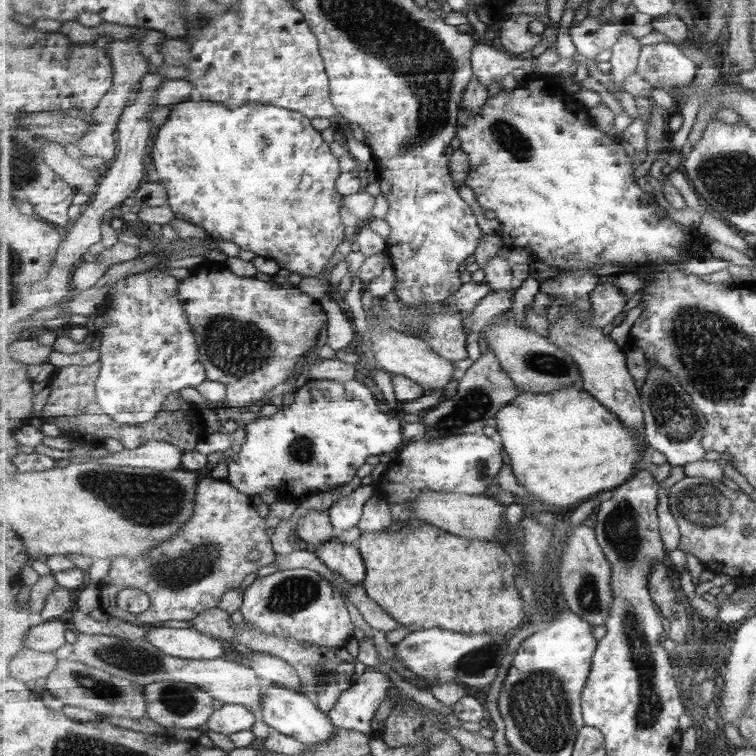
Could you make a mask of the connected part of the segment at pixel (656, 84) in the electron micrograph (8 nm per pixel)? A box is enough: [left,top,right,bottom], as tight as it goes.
[637,43,698,90]

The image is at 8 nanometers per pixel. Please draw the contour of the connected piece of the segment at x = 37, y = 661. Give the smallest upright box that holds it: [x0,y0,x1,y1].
[10,648,59,686]

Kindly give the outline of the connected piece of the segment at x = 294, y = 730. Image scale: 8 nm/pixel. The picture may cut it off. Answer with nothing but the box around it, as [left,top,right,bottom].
[260,683,337,745]

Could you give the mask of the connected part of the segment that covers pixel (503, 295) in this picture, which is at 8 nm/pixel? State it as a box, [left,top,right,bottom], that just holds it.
[463,288,516,340]

